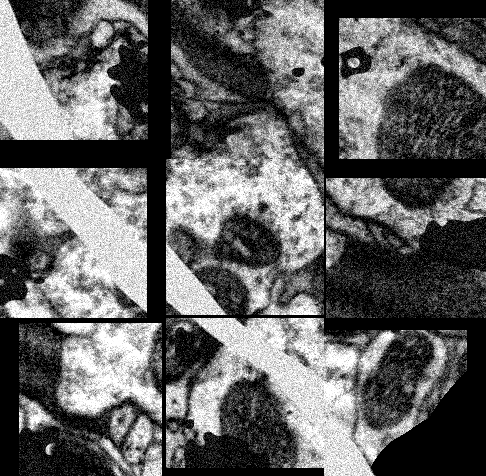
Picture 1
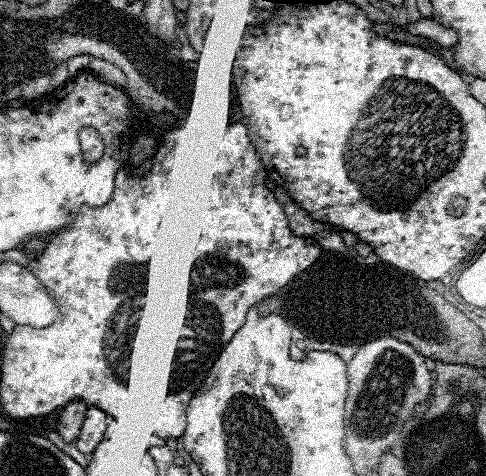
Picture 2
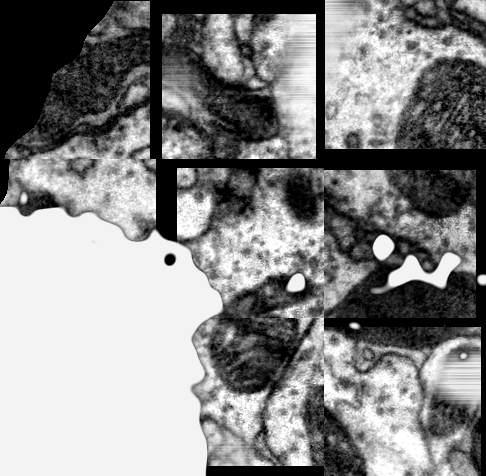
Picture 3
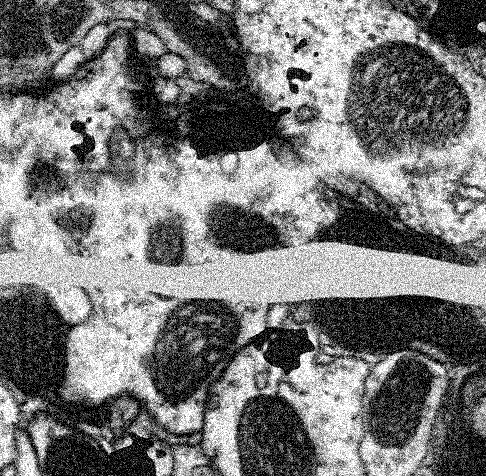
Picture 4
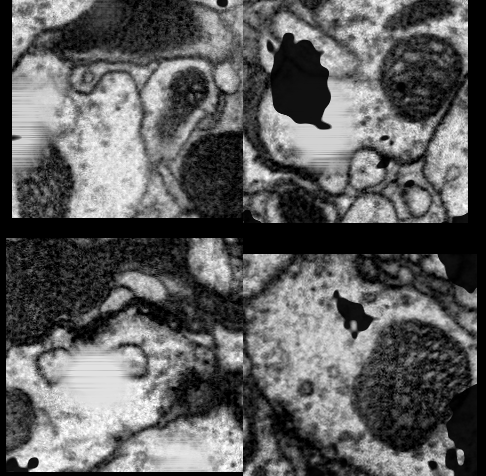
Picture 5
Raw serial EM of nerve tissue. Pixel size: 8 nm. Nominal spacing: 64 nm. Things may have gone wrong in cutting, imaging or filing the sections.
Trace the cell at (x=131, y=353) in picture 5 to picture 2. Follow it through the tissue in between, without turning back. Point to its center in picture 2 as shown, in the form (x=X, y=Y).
(x=90, y=140)

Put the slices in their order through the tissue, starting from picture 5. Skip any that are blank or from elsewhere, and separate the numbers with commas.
5, 3, 2, 1, 4

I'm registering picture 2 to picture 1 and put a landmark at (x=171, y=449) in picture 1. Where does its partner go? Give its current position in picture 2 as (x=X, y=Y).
(x=169, y=462)

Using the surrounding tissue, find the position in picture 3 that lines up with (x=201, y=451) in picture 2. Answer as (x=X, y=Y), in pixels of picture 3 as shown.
(x=282, y=447)

